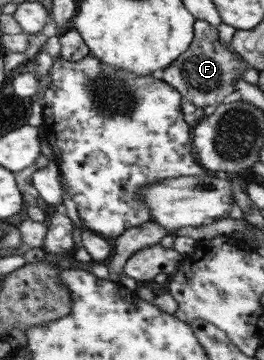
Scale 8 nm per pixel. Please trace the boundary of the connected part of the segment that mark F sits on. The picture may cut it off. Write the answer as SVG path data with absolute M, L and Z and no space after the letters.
M204 20L193 22L193 37L189 47L168 66L165 66L157 75L175 88L182 100L188 100L195 108L210 110L213 104L220 103L228 94L232 94L233 82L241 76L248 66L242 60L237 60L228 49L218 41L214 26Z

